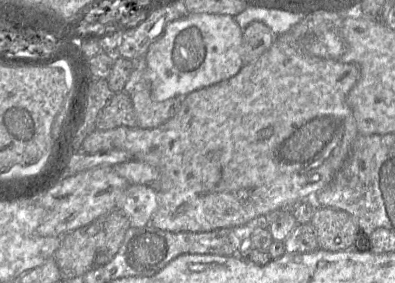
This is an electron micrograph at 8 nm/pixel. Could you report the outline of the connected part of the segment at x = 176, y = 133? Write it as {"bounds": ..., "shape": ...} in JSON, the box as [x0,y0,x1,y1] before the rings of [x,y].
{"bounds":[82,31,361,232],"shape":[[[289,31],[280,36],[275,36],[272,46],[253,63],[245,63],[235,76],[188,94],[179,111],[162,125],[151,129],[119,126],[106,131],[95,130],[84,139],[82,150],[87,154],[95,154],[120,149],[130,153],[132,160],[145,162],[160,172],[159,186],[156,190],[158,209],[150,221],[150,224],[155,228],[170,232],[208,232],[241,226],[260,216],[282,208],[290,208],[302,201],[312,200],[320,190],[334,179],[343,166],[353,142],[359,135],[353,112],[347,103],[347,96],[360,79],[360,74],[361,69],[358,64],[323,59],[306,54]]]}

